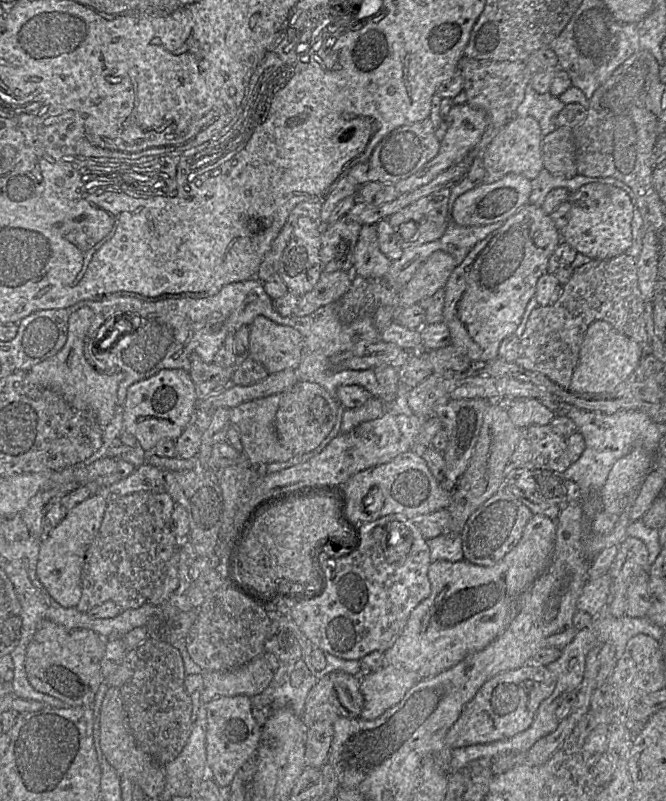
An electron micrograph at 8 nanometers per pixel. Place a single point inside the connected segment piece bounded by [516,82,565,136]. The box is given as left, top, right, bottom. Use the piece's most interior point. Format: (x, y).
(545, 107)

